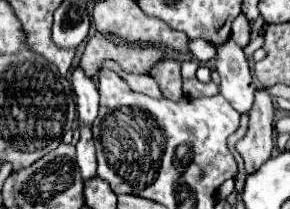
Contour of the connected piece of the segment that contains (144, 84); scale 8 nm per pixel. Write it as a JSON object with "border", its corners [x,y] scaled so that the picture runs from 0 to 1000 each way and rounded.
{"border":[[[383,287],[359,292],[345,325],[352,330],[362,321],[393,330],[428,383],[434,383],[438,402],[448,411],[448,421],[455,421],[455,431],[507,450],[510,459],[541,474],[562,464],[545,402],[521,364],[500,354],[441,354],[428,344],[400,297]]]}

